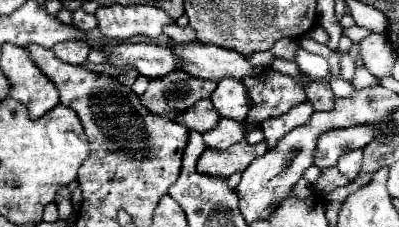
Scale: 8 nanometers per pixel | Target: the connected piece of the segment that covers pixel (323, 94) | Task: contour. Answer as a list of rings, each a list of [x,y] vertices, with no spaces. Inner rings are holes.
[[[308,79],[306,95],[314,105],[314,111],[328,111],[330,107],[334,107],[334,93],[330,89],[330,83],[324,79]]]

